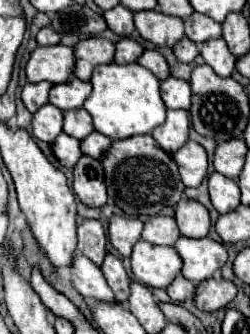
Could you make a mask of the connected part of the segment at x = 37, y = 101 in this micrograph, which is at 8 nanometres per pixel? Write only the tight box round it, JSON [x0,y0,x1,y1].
[21,81,51,113]

